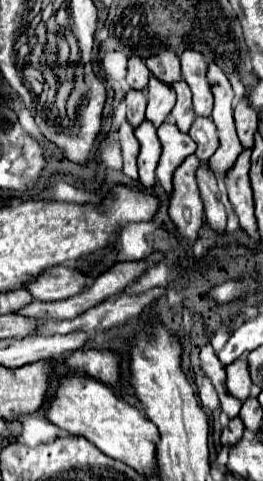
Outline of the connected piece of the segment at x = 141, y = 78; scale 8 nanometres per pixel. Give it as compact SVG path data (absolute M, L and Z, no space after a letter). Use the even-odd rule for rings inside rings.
M136 54L130 56L130 60L128 60L128 76L126 76L128 86L136 88L136 90L144 90L148 86L148 78L150 78L150 70L146 70L144 60L138 58Z

